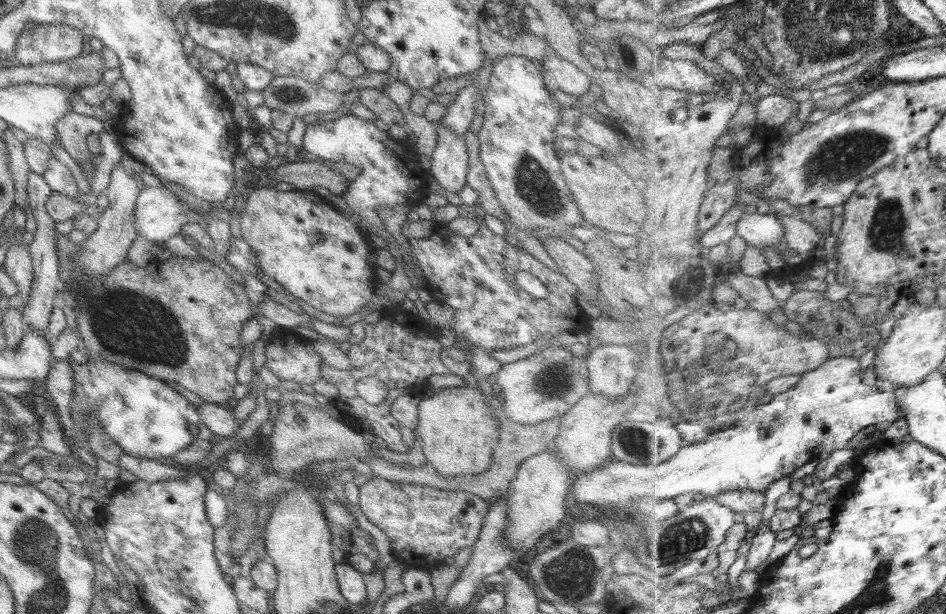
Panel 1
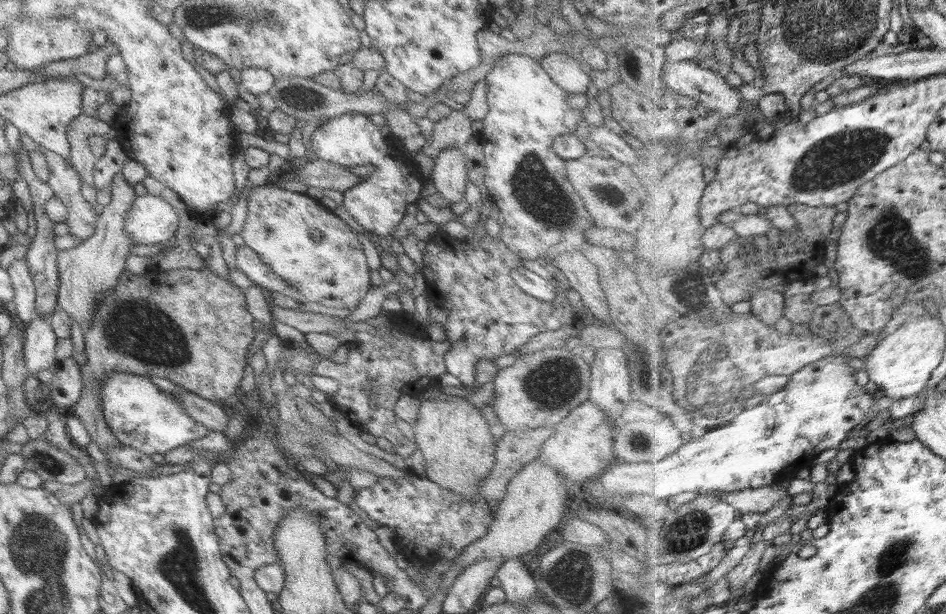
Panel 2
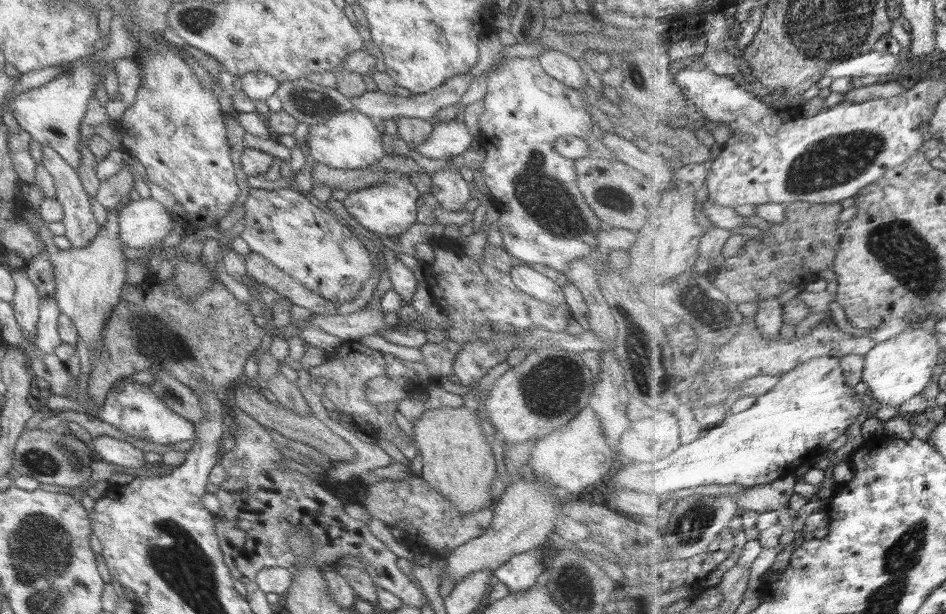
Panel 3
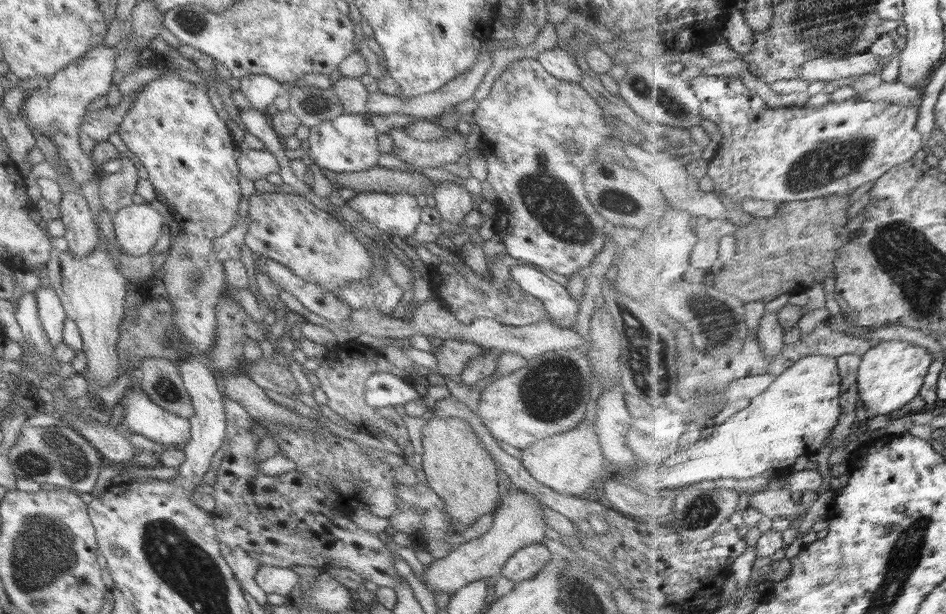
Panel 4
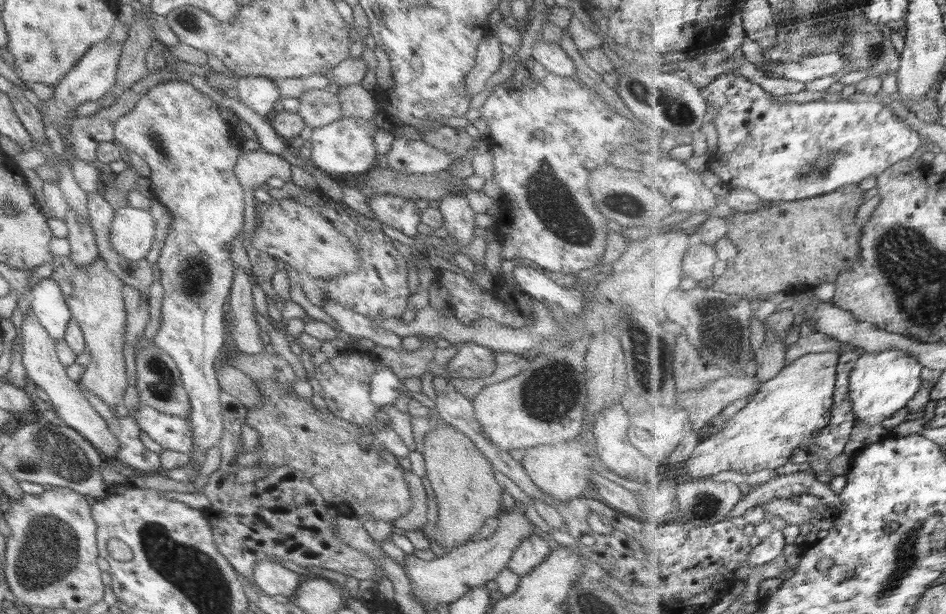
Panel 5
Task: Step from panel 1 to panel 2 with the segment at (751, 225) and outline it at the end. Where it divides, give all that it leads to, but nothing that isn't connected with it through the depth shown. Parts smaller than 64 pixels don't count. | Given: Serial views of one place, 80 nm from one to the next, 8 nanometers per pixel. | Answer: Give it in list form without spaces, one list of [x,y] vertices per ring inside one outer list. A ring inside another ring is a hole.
[[[734,210],[721,213],[718,216],[718,222],[725,222],[733,227],[738,236],[746,243],[755,242],[758,234],[766,235],[769,228],[775,227],[770,220],[767,220],[759,213],[747,215]]]

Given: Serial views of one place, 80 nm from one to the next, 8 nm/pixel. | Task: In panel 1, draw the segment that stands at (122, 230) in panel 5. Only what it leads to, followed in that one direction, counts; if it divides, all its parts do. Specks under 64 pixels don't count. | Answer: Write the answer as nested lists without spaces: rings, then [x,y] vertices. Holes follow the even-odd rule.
[[[145,186],[136,196],[132,223],[136,234],[159,245],[179,233],[182,224],[209,217],[189,209],[164,186],[161,189]]]

